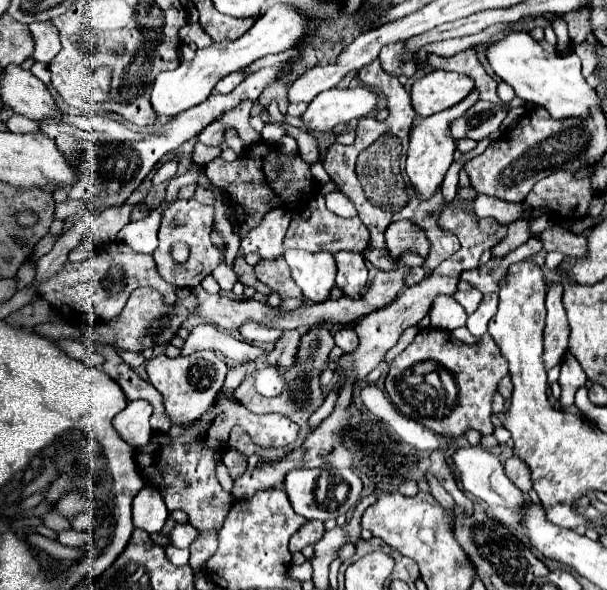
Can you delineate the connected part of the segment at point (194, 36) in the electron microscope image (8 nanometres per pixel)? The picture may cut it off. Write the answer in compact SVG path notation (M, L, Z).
M187 23L179 31L182 43L191 45L193 43L198 49L203 49L213 43L211 37L202 29L199 23Z

